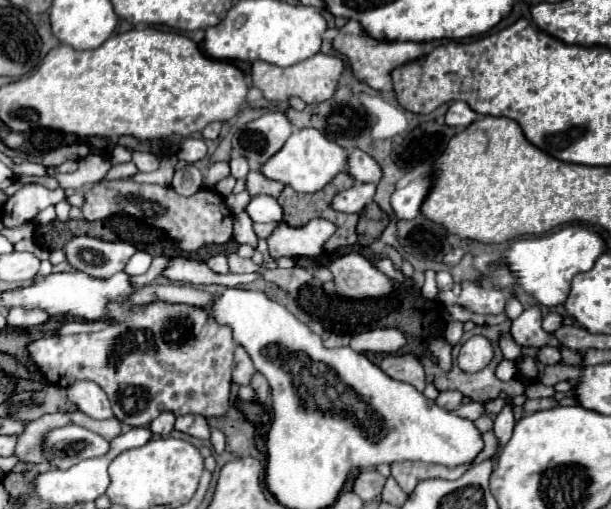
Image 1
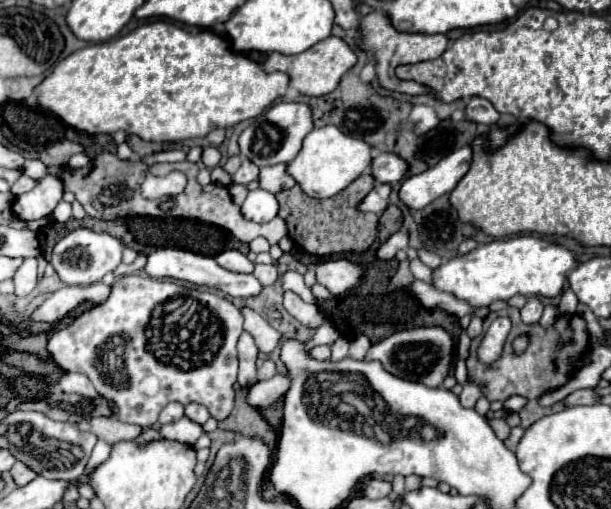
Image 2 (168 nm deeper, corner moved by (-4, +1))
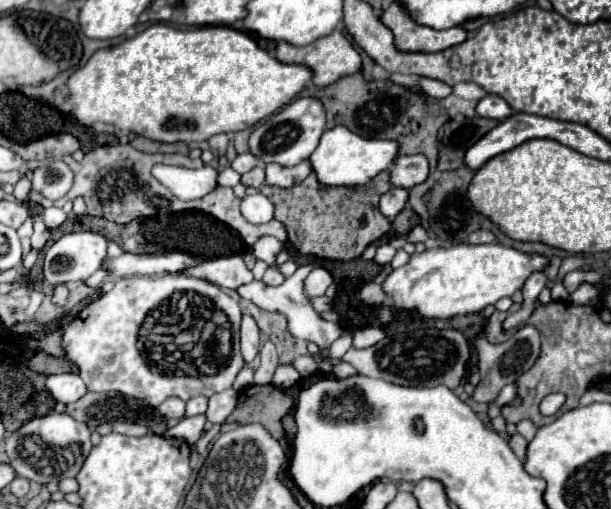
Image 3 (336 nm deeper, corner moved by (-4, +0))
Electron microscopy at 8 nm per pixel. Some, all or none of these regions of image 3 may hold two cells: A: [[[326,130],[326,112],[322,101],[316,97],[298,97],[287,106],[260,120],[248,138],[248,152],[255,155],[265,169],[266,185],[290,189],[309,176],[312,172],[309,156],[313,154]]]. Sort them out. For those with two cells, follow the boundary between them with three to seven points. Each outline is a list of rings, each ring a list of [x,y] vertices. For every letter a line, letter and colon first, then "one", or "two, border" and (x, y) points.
A: two, border (307, 160), (302, 160), (288, 166), (276, 162), (269, 162), (264, 166)

